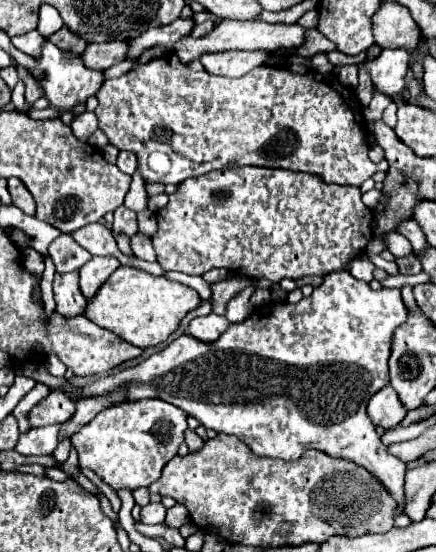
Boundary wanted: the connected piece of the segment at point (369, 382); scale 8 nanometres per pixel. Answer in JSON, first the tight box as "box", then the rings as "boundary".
{"box":[79,270,409,516],"boundary":[[[347,270],[345,272],[335,272],[335,274],[329,274],[325,276],[323,284],[317,286],[313,290],[313,294],[309,298],[303,298],[301,302],[297,304],[289,304],[289,302],[269,302],[265,306],[259,306],[253,310],[253,314],[249,318],[245,318],[243,322],[237,322],[237,324],[231,324],[223,336],[215,342],[201,342],[189,334],[183,334],[179,336],[177,340],[173,340],[165,350],[153,354],[151,358],[147,358],[145,362],[141,362],[139,366],[135,368],[127,368],[127,370],[121,370],[113,376],[105,376],[105,378],[99,378],[97,382],[93,384],[87,384],[79,398],[85,398],[85,396],[103,396],[105,392],[111,392],[113,388],[119,388],[119,386],[129,386],[129,400],[141,400],[141,398],[161,398],[169,404],[175,404],[179,406],[183,412],[187,412],[189,416],[195,416],[205,428],[213,428],[215,432],[225,432],[225,434],[233,434],[237,436],[239,440],[243,440],[255,454],[259,456],[269,456],[269,458],[281,458],[281,460],[299,460],[299,456],[307,450],[307,448],[317,448],[321,452],[327,452],[329,456],[341,456],[341,458],[349,458],[353,462],[357,462],[359,466],[363,466],[367,472],[371,472],[385,488],[387,492],[395,498],[397,502],[397,508],[395,508],[395,516],[403,514],[405,510],[405,462],[399,460],[397,456],[391,456],[385,448],[385,444],[381,442],[379,434],[375,432],[375,426],[373,422],[369,420],[365,408],[367,408],[367,402],[369,398],[381,390],[383,386],[389,384],[389,356],[391,356],[391,342],[393,342],[393,334],[395,330],[407,320],[409,316],[409,310],[401,298],[401,290],[397,288],[379,288],[379,290],[371,290],[371,286],[363,280],[357,280],[353,278]]]}

